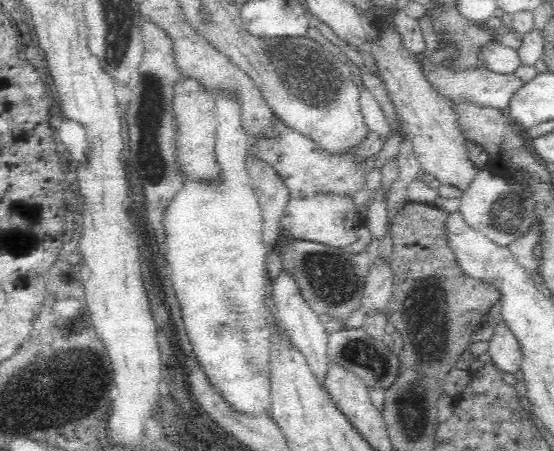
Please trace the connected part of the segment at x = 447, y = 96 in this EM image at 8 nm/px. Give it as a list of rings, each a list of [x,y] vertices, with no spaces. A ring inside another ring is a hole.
[[[417,55],[419,65],[424,72],[426,79],[440,93],[441,98],[446,102],[457,102],[457,100],[470,100],[481,104],[482,106],[493,106],[494,108],[507,111],[510,106],[512,96],[517,94],[517,90],[521,90],[526,84],[519,76],[512,74],[496,74],[495,72],[483,69],[481,71],[466,71],[463,73],[453,73],[448,70],[447,66],[433,69],[430,60],[424,60],[424,55]]]

